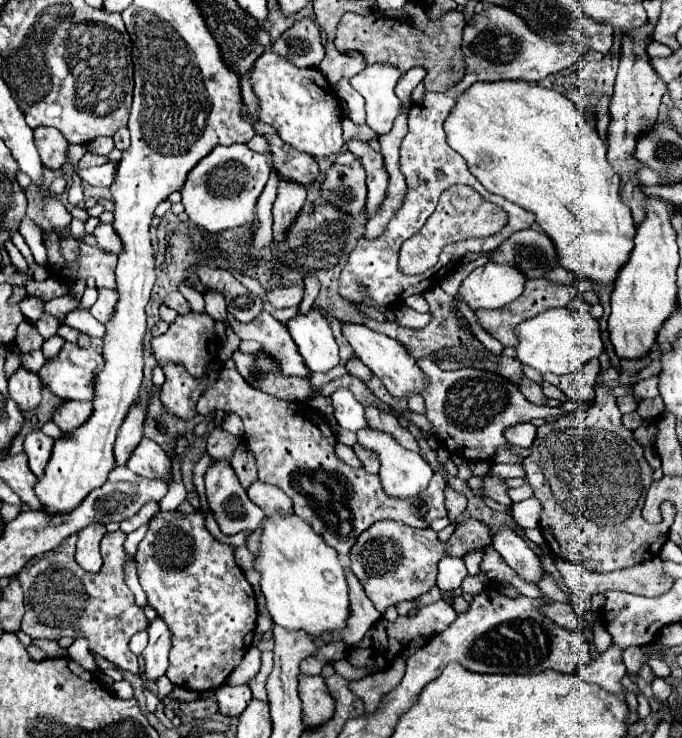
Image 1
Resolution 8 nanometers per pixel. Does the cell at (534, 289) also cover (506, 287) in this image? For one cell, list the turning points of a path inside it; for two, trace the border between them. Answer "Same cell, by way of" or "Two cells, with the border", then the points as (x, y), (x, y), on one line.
Two cells, with the border (475, 311), (478, 311), (478, 309), (497, 309), (507, 306), (507, 304), (516, 300), (524, 292), (528, 279)

